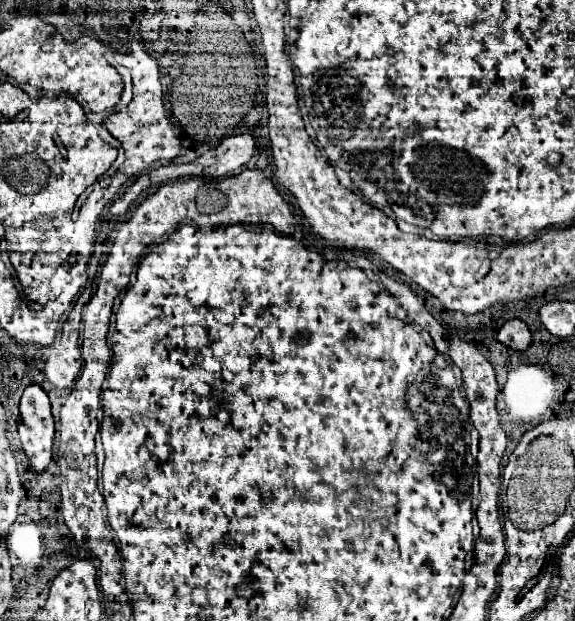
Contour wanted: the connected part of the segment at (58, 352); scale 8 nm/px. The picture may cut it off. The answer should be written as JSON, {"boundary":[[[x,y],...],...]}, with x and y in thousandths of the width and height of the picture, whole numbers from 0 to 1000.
{"boundary":[[[118,509],[92,554],[77,560],[77,602],[97,625],[122,625],[139,602],[143,572],[137,559],[136,509]]]}

